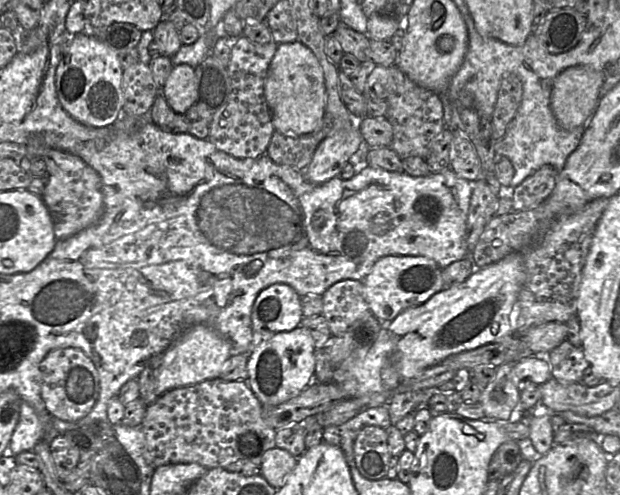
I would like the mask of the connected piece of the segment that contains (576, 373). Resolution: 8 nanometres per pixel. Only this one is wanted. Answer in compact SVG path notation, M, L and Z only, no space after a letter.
M567 339L548 354L551 375L565 383L581 382L583 374L590 367L582 347L575 347Z

